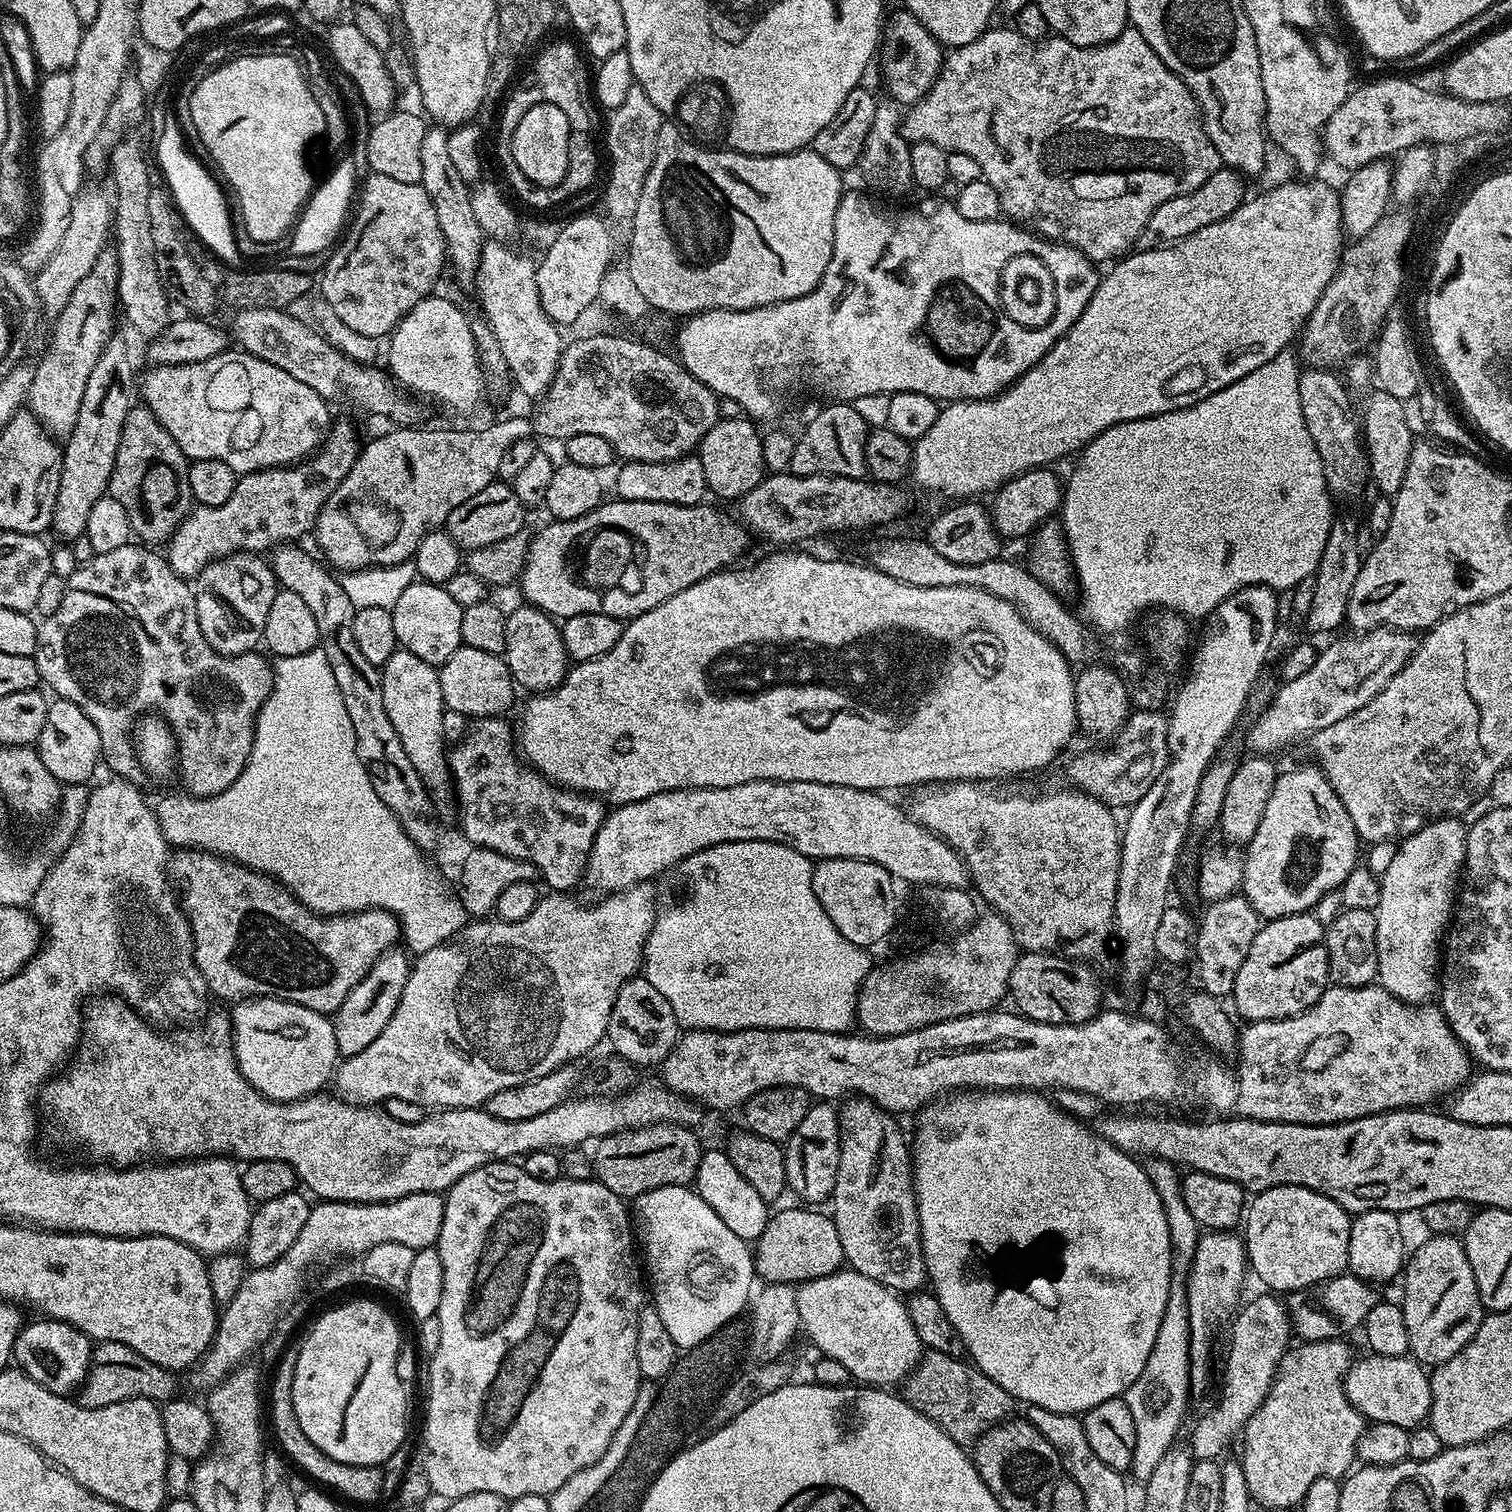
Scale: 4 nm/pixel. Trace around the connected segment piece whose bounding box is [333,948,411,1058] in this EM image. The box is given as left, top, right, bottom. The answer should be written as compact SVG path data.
M388 949L375 960L366 977L354 986L354 990L347 995L342 1006L334 1014L335 1042L343 1057L353 1056L364 1050L370 1042L378 1038L378 1034L393 1017L411 972L407 953L403 949L401 951L398 949Z

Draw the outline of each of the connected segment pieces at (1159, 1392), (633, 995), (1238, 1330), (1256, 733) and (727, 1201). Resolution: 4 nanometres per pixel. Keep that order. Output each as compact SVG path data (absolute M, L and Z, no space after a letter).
M1148 1158L1143 1161L1144 1173L1150 1178L1154 1190L1158 1190L1158 1198L1162 1198L1162 1206L1166 1210L1166 1222L1170 1226L1170 1242L1172 1243L1172 1281L1168 1287L1166 1298L1166 1314L1162 1314L1162 1326L1158 1326L1158 1338L1154 1338L1154 1350L1150 1350L1150 1358L1146 1358L1146 1366L1142 1374L1124 1392L1123 1400L1130 1406L1130 1415L1134 1417L1134 1458L1130 1476L1133 1481L1143 1482L1154 1474L1154 1466L1162 1462L1162 1454L1166 1454L1177 1443L1176 1435L1180 1432L1180 1423L1184 1420L1184 1411L1190 1401L1190 1318L1188 1317L1188 1267L1192 1264L1194 1250L1202 1235L1200 1223L1186 1210L1186 1202L1180 1193L1182 1172L1171 1160Z
M637 974L624 983L614 998L606 1037L607 1043L612 1043L615 1055L629 1065L659 1065L672 1053L677 1039L678 1025L670 1002L666 1002L643 975Z
M1264 1295L1268 1296L1256 1296L1248 1305L1245 1303L1231 1321L1232 1337L1228 1340L1228 1357L1224 1360L1224 1401L1201 1418L1200 1436L1190 1443L1191 1451L1199 1459L1216 1460L1223 1448L1243 1433L1254 1410L1262 1406L1276 1377L1276 1367L1290 1347L1288 1339L1293 1339L1294 1333L1287 1307L1281 1301L1279 1304L1275 1295Z
M1371 628L1368 632L1348 634L1341 640L1336 640L1328 649L1317 655L1314 666L1301 674L1299 678L1285 680L1279 686L1276 697L1268 704L1268 709L1248 728L1248 744L1256 754L1272 754L1275 748L1288 744L1291 740L1311 738L1315 732L1326 730L1326 726L1334 726L1334 722L1342 722L1354 710L1362 710L1370 698L1374 698L1390 682L1390 678L1402 670L1402 666L1411 658L1416 649L1418 640L1413 633L1402 632L1398 628Z
M705 1151L701 1155L694 1191L704 1199L706 1206L710 1206L710 1210L714 1210L714 1214L718 1214L718 1218L722 1218L722 1222L726 1222L726 1226L730 1226L730 1230L734 1230L734 1234L738 1234L738 1238L754 1242L762 1230L766 1230L770 1215L769 1201L764 1200L762 1194L758 1194L758 1190L742 1178L742 1174L738 1174L738 1166L730 1162L727 1151Z

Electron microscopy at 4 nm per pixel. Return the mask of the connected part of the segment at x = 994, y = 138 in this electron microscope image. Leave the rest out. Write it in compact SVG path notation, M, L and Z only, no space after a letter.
M1129 26L1122 34L1118 34L1118 38L1110 42L1093 48L1083 48L1074 46L1074 42L1055 34L1033 42L1015 27L996 27L989 27L988 31L982 33L974 42L951 49L945 55L944 64L938 69L938 75L933 79L928 93L903 113L902 131L909 142L929 140L942 146L947 153L961 152L974 158L981 167L983 179L988 180L994 190L998 190L1001 213L1009 221L1031 230L1049 242L1063 242L1069 248L1076 248L1093 262L1112 262L1123 257L1125 252L1139 241L1150 214L1154 214L1154 210L1158 210L1162 202L1170 202L1170 198L1178 198L1182 194L1198 190L1198 186L1202 186L1202 182L1206 182L1210 174L1221 168L1218 150L1214 150L1208 131L1204 128L1199 102L1193 98L1192 91L1185 86L1182 78L1173 74L1166 62L1162 62L1162 58L1158 58L1158 54L1150 50L1146 38L1142 38L1136 28Z

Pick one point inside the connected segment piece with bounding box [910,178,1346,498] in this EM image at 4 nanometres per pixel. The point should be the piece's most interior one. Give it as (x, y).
(1170, 325)

